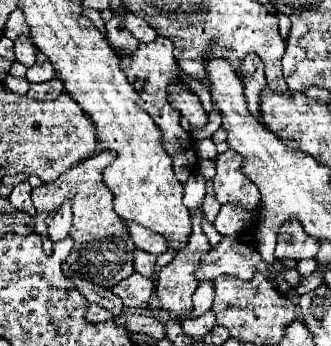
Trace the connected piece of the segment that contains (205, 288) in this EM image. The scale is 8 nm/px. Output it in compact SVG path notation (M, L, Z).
M213 282L199 284L199 288L193 294L193 308L183 318L199 318L207 310L211 310L211 304L213 304Z

